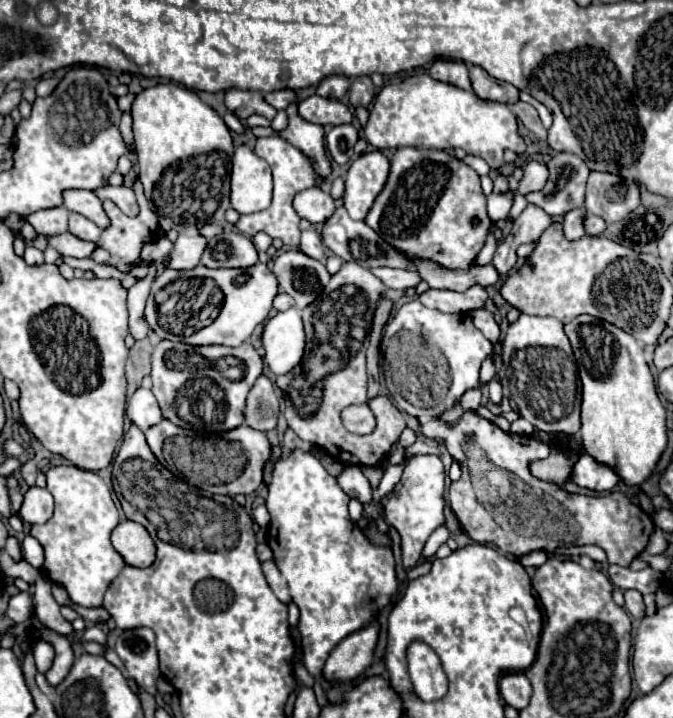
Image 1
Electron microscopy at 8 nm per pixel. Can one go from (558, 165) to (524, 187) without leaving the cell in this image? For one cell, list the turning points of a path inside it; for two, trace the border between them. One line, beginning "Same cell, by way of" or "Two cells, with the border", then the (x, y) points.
Two cells, with the border (526, 196), (529, 193), (541, 191), (541, 189), (543, 189), (543, 187), (545, 186), (545, 183), (548, 179), (548, 169), (546, 164)

